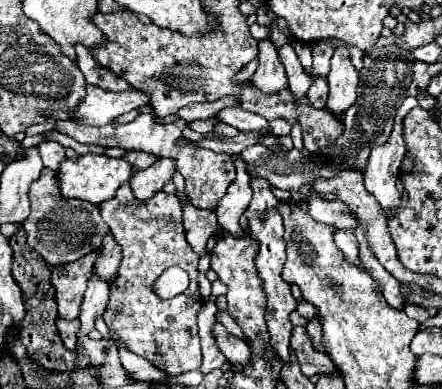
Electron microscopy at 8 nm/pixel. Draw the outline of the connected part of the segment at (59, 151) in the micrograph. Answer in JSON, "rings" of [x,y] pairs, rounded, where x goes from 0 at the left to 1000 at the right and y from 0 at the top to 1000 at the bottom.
{"rings":[[[93,365],[88,370],[88,396],[97,406],[102,432],[115,432],[124,442],[133,442],[138,416],[152,406],[147,401],[147,380],[133,365]]]}

